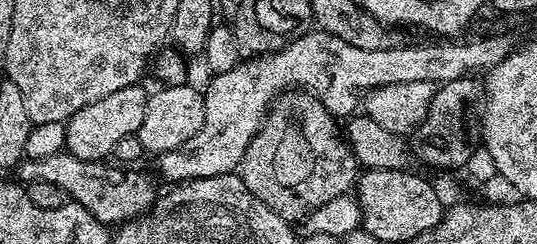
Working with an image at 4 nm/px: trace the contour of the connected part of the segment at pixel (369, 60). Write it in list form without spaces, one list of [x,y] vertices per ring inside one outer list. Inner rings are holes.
[[[310,29],[309,33],[299,36],[294,42],[286,42],[282,50],[274,54],[263,54],[250,57],[237,63],[231,72],[212,75],[208,80],[209,87],[204,87],[205,119],[203,128],[187,140],[187,144],[179,144],[171,152],[163,152],[156,155],[157,170],[169,181],[169,184],[194,182],[196,178],[207,176],[223,176],[232,174],[238,169],[247,152],[247,144],[260,132],[265,125],[266,117],[271,107],[286,92],[294,88],[304,88],[323,103],[334,116],[349,116],[358,109],[359,99],[366,92],[386,86],[387,84],[411,84],[411,80],[425,80],[434,84],[459,80],[470,76],[480,75],[495,68],[515,48],[505,34],[491,34],[487,38],[473,38],[470,42],[465,40],[425,40],[418,46],[404,46],[398,44],[382,50],[368,50],[367,48],[355,48],[355,44],[347,44],[347,40],[339,40],[339,36],[331,36],[326,30]]]

